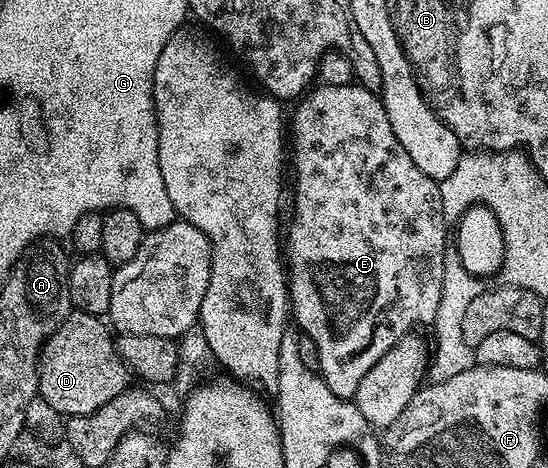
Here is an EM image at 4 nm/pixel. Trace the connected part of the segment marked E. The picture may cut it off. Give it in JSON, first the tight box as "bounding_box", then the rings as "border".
{"bounding_box":[285,82,449,400],"border":[[[354,82],[346,83],[345,85],[315,85],[294,104],[294,107],[295,112],[292,115],[290,112],[289,115],[289,163],[290,166],[291,163],[295,166],[295,216],[291,219],[291,228],[288,231],[286,228],[285,231],[285,271],[289,276],[289,311],[293,316],[294,322],[295,319],[299,322],[297,324],[298,330],[304,336],[312,338],[313,344],[317,345],[317,352],[320,357],[319,374],[323,376],[325,385],[329,385],[329,389],[333,389],[333,393],[337,393],[337,397],[354,400],[365,373],[369,373],[369,369],[373,369],[373,365],[377,365],[377,361],[381,361],[381,357],[385,357],[385,353],[389,353],[389,349],[393,349],[393,345],[397,345],[397,341],[401,341],[407,335],[412,334],[418,328],[415,327],[418,323],[434,324],[437,305],[441,305],[441,281],[445,273],[445,257],[449,250],[449,231],[447,235],[449,223],[448,220],[443,218],[439,183],[433,177],[425,177],[425,173],[421,173],[421,169],[417,169],[417,165],[413,165],[413,157],[409,157],[409,153],[405,153],[401,141],[397,141],[397,133],[393,133],[393,125],[389,125],[389,117],[383,108],[382,98],[376,92],[360,87]]]}

